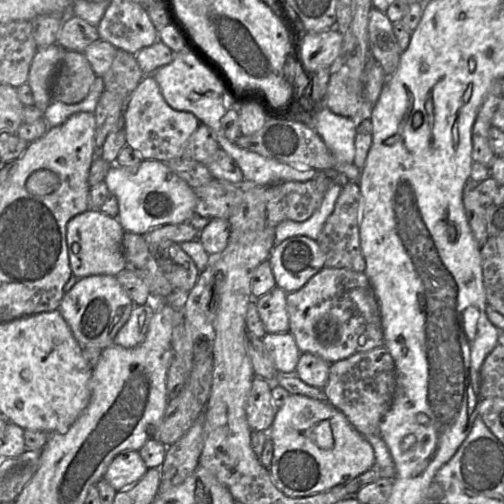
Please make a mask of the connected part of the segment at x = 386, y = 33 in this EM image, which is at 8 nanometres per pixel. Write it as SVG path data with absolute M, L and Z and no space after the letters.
M372 6L369 12L368 40L371 56L380 63L387 77L398 68L403 51L386 14Z

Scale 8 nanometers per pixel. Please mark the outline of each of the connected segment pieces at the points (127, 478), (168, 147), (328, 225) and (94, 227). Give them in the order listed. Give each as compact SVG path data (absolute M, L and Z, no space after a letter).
M125 451L117 455L107 468L103 479L116 490L127 489L130 485L138 482L147 472L138 451Z
M145 75L126 101L122 119L125 126L126 144L136 150L142 159L167 162L182 157L190 136L200 125L199 120L191 113L172 109L164 100L153 75Z
M346 183L336 200L333 212L327 218L316 240L325 255L325 266L364 272L366 263L360 245L361 193L358 183Z
M88 209L73 217L67 225L67 244L72 274L78 278L92 275L116 276L126 269L122 249L125 230L118 218L111 217L99 209Z

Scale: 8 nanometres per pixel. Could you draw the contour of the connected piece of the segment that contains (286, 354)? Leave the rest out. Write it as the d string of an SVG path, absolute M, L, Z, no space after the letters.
M289 331L266 333L262 342L279 374L295 374L301 352Z

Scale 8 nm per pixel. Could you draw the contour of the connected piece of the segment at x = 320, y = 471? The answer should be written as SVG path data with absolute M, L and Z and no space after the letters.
M290 394L276 409L267 435L273 443L273 458L268 468L271 480L278 490L289 497L307 497L344 485L375 464L375 454L371 444L329 401Z

